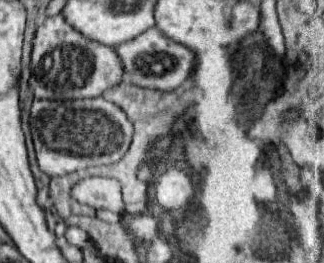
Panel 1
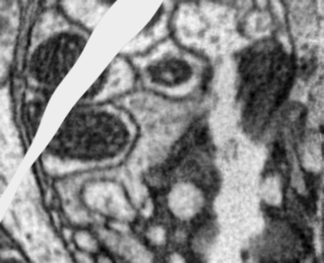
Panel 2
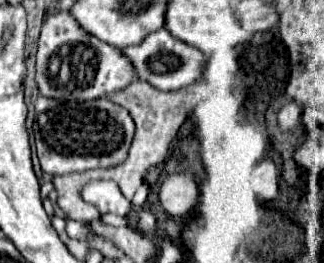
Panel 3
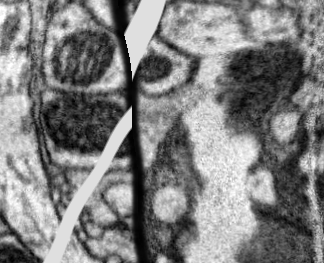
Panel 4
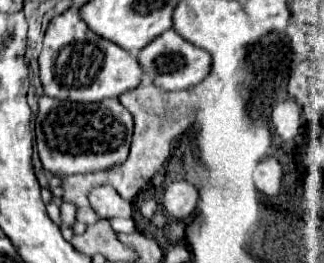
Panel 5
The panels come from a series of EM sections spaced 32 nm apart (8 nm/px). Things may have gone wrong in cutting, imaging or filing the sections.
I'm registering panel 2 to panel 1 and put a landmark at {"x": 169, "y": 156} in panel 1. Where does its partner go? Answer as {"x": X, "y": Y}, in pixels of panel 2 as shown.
{"x": 176, "y": 163}

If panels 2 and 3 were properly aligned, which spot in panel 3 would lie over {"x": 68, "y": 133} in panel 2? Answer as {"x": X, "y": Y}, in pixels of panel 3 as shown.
{"x": 64, "y": 129}

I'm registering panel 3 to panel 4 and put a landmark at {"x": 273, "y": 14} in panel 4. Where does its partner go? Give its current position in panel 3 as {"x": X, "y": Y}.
{"x": 260, "y": 1}

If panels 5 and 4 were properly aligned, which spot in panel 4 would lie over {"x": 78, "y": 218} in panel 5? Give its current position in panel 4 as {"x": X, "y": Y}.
{"x": 95, "y": 219}

